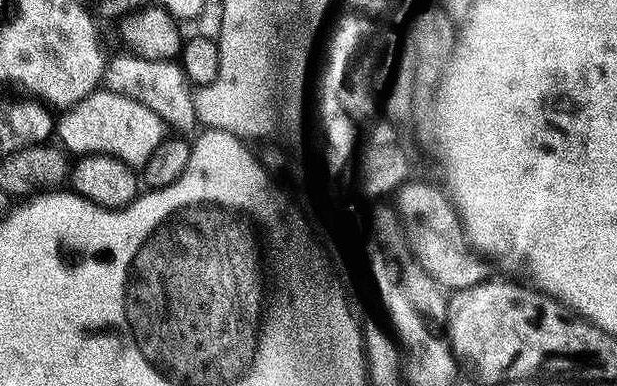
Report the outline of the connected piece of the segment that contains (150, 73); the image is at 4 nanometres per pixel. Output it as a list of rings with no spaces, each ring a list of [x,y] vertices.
[[[120,53],[108,60],[105,65],[105,78],[103,80],[104,90],[111,93],[119,93],[123,97],[131,97],[131,101],[139,101],[139,105],[147,105],[147,109],[151,109],[151,113],[157,114],[161,120],[165,122],[166,128],[175,130],[177,133],[185,133],[181,131],[189,131],[195,127],[197,123],[197,114],[193,108],[193,95],[191,94],[190,84],[185,78],[185,72],[181,70],[176,62],[160,63],[159,61],[147,61],[140,59],[128,53]]]

